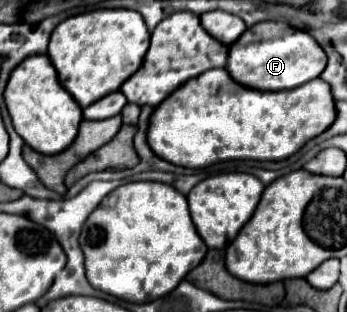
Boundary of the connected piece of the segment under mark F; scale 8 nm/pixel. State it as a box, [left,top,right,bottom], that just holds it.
[227,32,327,92]

